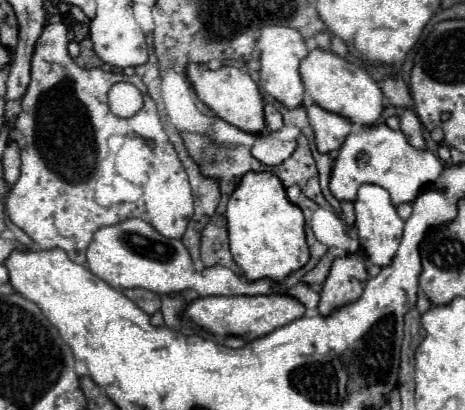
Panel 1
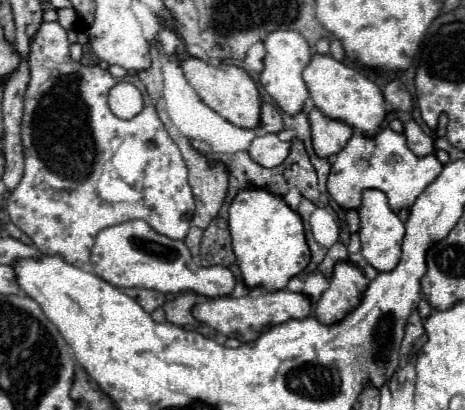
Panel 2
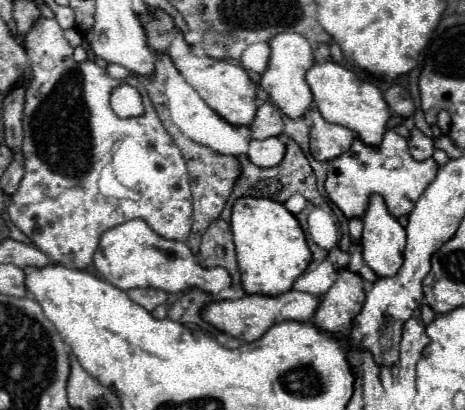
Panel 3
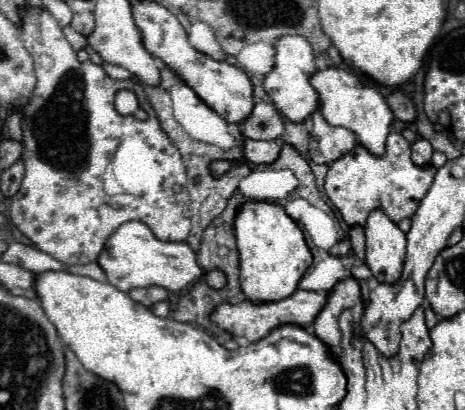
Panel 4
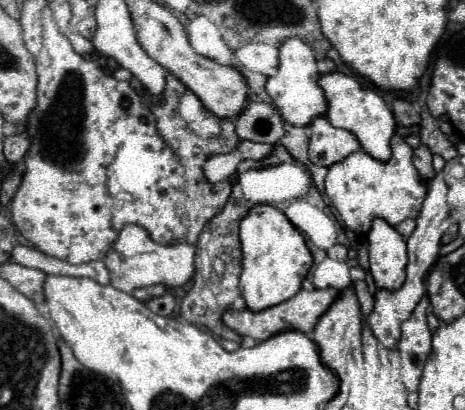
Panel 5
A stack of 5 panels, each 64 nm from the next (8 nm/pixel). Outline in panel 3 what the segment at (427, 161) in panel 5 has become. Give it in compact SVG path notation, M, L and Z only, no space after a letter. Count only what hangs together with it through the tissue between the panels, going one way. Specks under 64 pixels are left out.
M418 128L412 130L412 138L410 138L410 152L414 160L428 160L434 152L434 144L428 136L424 136Z

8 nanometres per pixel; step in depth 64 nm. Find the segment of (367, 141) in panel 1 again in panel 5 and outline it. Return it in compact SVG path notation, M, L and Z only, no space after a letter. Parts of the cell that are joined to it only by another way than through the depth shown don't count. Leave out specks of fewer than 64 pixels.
M400 136L392 138L392 148L394 154L388 162L378 162L364 150L358 150L342 162L336 162L328 168L326 196L338 210L346 228L350 228L356 234L368 234L372 220L376 218L382 218L390 226L396 226L402 220L418 218L420 214L428 186L420 180L412 164L412 148Z

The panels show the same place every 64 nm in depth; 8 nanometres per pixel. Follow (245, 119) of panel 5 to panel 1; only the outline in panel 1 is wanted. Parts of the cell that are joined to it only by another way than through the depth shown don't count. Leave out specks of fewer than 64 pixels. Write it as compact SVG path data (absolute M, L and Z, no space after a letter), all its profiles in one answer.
M274 104L264 106L264 120L266 120L266 130L270 130L270 132L280 130L284 126L282 124L282 114L278 112L278 108Z

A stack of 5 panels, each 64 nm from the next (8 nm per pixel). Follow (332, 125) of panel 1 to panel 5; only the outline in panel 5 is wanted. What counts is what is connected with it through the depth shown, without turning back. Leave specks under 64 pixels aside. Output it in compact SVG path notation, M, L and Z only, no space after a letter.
M322 116L312 122L312 138L308 152L312 164L332 166L356 150L360 150L360 142L352 132L332 126Z

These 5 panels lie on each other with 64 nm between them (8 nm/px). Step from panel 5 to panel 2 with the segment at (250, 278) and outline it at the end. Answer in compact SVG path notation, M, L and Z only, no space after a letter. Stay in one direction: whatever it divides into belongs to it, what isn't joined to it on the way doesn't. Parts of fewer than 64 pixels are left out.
M252 186L238 192L230 204L230 234L236 262L240 266L246 288L262 288L266 292L276 292L286 288L288 280L298 276L310 262L310 250L304 238L304 226L282 196L270 194L266 190L256 190Z

